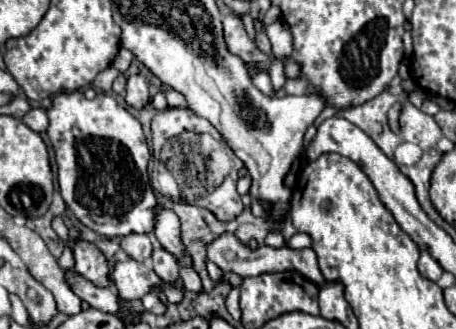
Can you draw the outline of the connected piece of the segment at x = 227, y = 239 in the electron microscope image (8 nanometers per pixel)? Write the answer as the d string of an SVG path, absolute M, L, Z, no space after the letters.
M225 232L221 234L217 240L213 240L207 246L207 258L211 262L215 262L223 272L235 272L239 276L259 276L263 272L285 272L285 270L295 270L299 274L303 274L305 278L309 278L311 282L315 282L317 286L323 284L323 274L317 266L317 254L313 254L311 248L303 248L303 250L291 250L289 246L281 246L281 248L271 248L267 244L251 248L249 244L243 244L235 234Z

